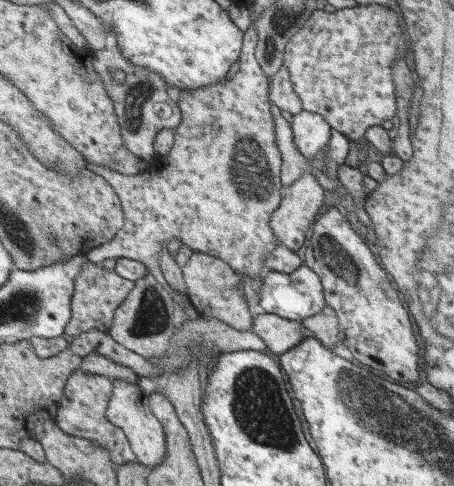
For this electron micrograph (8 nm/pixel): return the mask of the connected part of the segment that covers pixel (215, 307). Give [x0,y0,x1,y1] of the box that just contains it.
[179,251,255,330]

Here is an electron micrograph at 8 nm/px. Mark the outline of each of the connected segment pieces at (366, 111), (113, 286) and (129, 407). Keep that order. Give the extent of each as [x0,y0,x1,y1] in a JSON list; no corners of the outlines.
[[283,4,407,141],[63,262,135,338],[106,379,166,468]]

